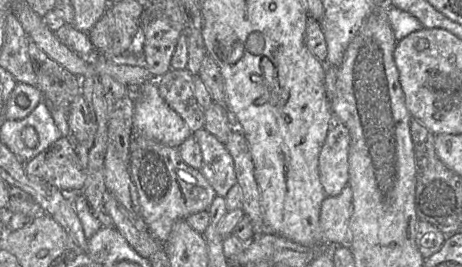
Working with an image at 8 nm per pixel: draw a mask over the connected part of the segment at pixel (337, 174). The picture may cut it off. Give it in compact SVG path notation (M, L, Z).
M335 121L319 156L321 184L327 196L337 196L349 183L350 133L346 125Z

